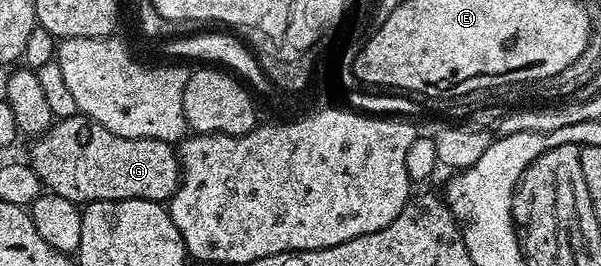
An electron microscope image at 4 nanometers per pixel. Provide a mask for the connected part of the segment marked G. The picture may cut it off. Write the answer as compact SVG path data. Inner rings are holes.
M75 115L73 117L63 117L55 120L54 126L51 127L42 136L33 138L30 149L30 157L28 156L28 163L36 171L38 178L42 180L43 186L49 192L60 195L64 199L73 201L75 203L89 203L91 201L123 201L124 199L144 199L145 201L160 201L163 203L169 202L170 197L178 189L182 180L182 167L178 163L178 155L175 146L168 141L161 141L160 139L132 139L131 137L121 137L112 131L108 131L108 127L104 127L100 123L96 123L91 117L84 117Z

